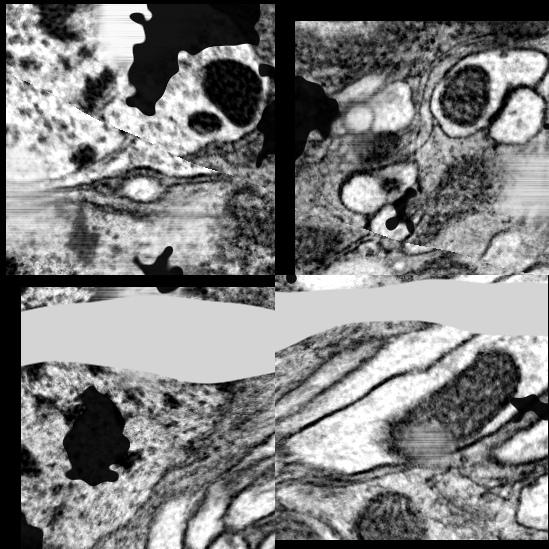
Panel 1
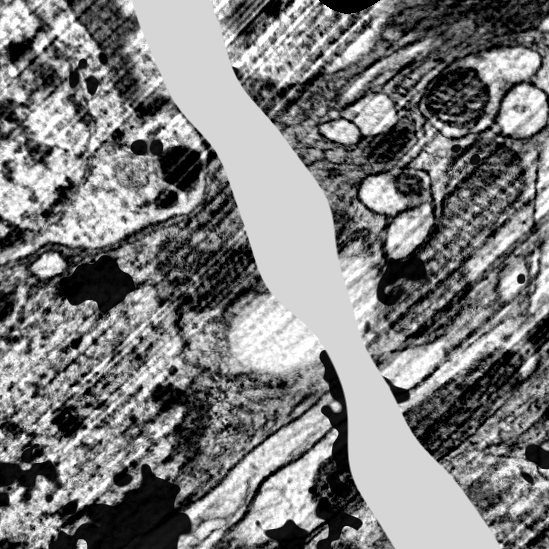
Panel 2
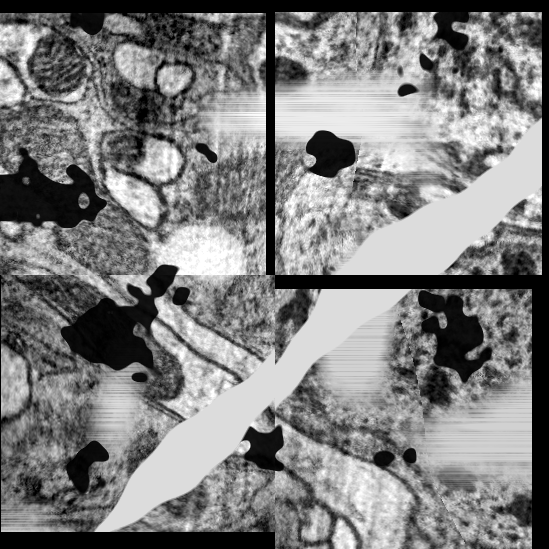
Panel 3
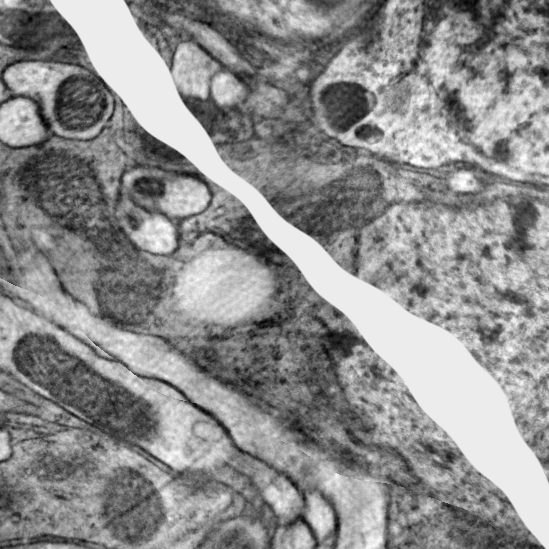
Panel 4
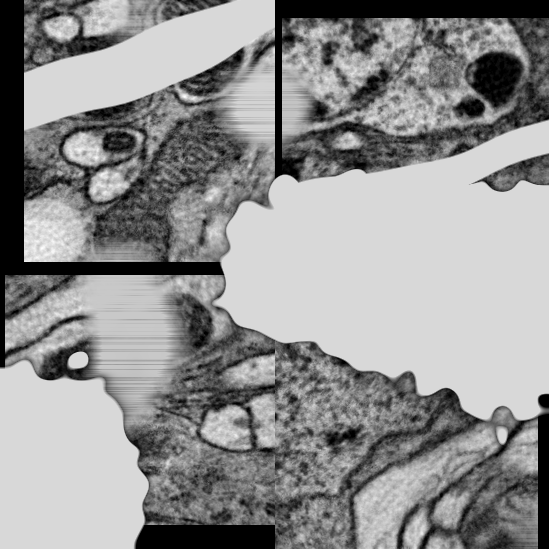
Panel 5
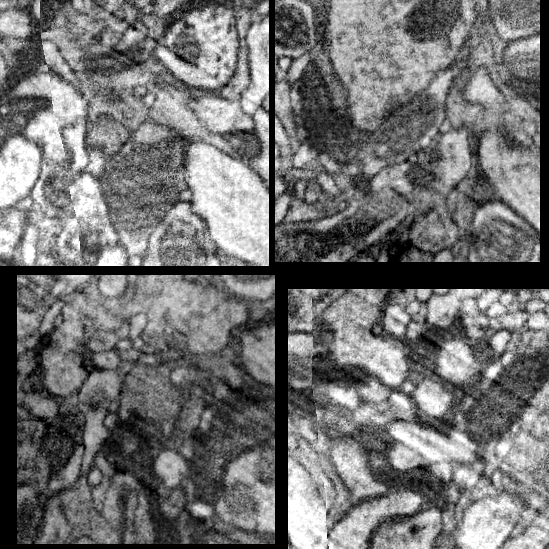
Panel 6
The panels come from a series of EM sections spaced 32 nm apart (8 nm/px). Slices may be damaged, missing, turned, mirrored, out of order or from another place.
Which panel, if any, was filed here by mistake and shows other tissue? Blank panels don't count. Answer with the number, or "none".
6

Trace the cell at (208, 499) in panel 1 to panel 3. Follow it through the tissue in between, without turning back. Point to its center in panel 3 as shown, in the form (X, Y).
(342, 541)

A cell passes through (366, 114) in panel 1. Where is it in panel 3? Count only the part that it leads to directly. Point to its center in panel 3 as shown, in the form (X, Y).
(170, 81)

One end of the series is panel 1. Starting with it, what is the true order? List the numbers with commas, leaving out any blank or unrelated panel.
1, 4, 5, 2, 3

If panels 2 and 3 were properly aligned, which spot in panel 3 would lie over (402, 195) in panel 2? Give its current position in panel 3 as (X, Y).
(137, 160)

